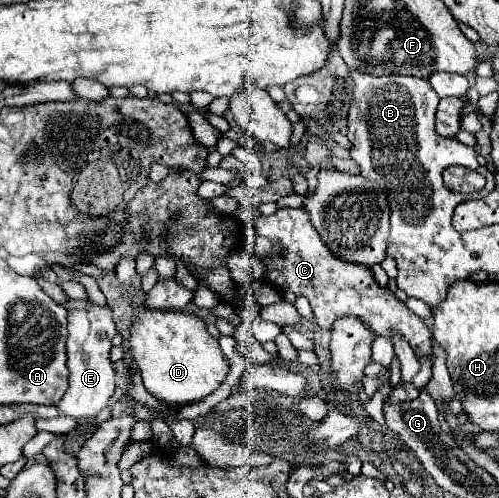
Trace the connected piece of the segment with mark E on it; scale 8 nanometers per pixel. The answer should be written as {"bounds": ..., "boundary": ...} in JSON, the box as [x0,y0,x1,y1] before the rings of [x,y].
{"bounds":[58,301,116,433],"boundary":[[[88,301],[88,309],[72,309],[68,311],[68,339],[66,339],[66,355],[68,355],[68,371],[70,371],[70,387],[58,409],[74,419],[80,419],[82,425],[76,427],[78,433],[86,433],[92,429],[88,419],[92,419],[98,411],[108,405],[108,399],[114,393],[114,369],[110,361],[112,337],[116,335],[116,325],[112,321],[112,311],[108,307],[100,307]]]}

